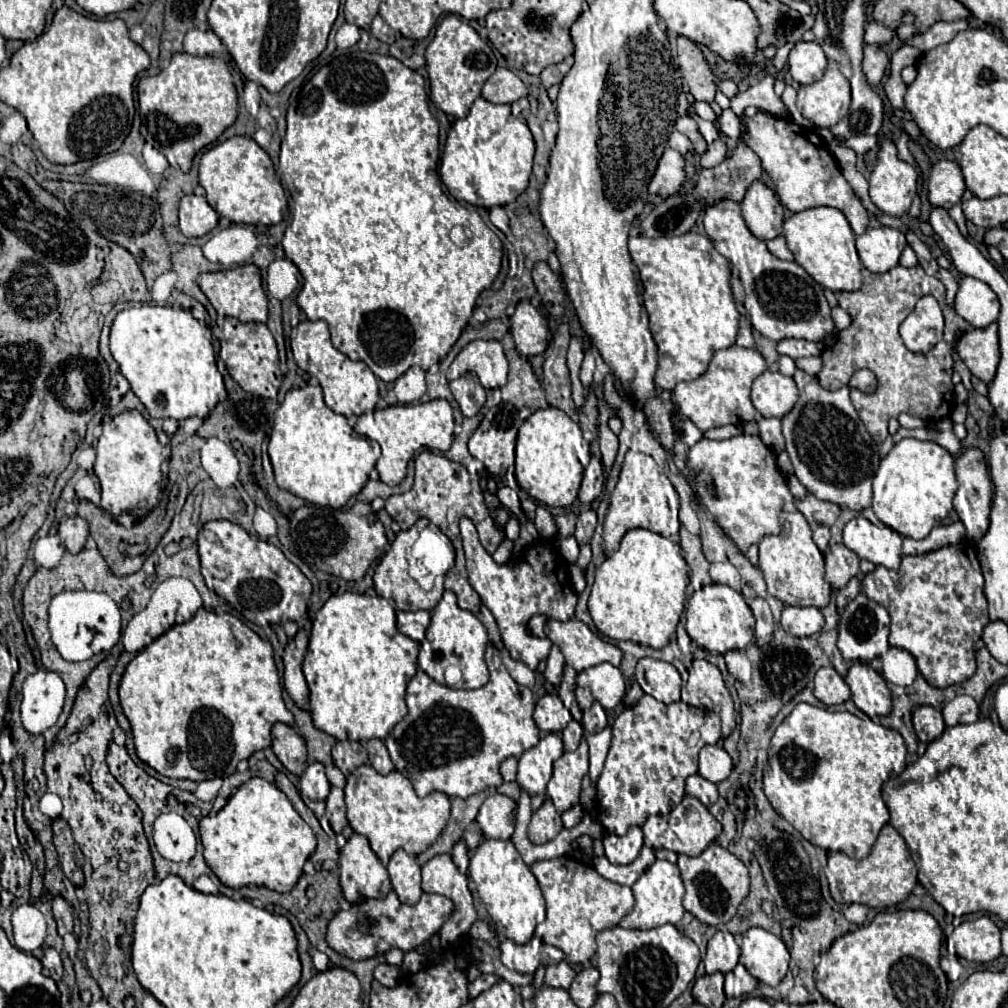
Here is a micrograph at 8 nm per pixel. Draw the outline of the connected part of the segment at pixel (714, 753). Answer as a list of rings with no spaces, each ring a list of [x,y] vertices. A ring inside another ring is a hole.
[[[713,744],[713,746],[705,746],[699,752],[699,776],[703,776],[705,780],[719,784],[723,782],[733,770],[733,760],[731,756],[723,750],[723,746]]]

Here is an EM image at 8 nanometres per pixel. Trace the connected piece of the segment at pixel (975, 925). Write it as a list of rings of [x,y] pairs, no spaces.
[[[989,916],[967,920],[946,938],[951,955],[988,963],[1001,954],[1001,930]]]

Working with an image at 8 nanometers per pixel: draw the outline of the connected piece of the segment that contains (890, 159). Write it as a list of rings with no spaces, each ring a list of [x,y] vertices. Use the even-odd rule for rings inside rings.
[[[883,138],[869,178],[869,196],[879,210],[891,216],[903,216],[917,190],[917,172],[911,164],[899,160],[897,146]]]

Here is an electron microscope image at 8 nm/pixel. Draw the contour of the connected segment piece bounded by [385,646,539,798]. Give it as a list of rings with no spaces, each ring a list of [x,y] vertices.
[[[487,646],[485,658],[487,658],[491,678],[479,690],[455,690],[443,684],[437,684],[421,670],[407,684],[405,700],[407,700],[409,712],[393,728],[391,732],[393,744],[389,744],[389,738],[385,740],[385,744],[389,748],[395,768],[411,780],[419,796],[427,796],[429,792],[443,792],[447,796],[467,798],[481,790],[497,788],[503,782],[499,776],[499,764],[509,756],[519,758],[525,750],[537,746],[539,742],[539,728],[533,722],[533,708],[535,708],[533,692],[527,686],[517,684],[509,676],[505,664],[501,662],[499,650],[495,646]]]

